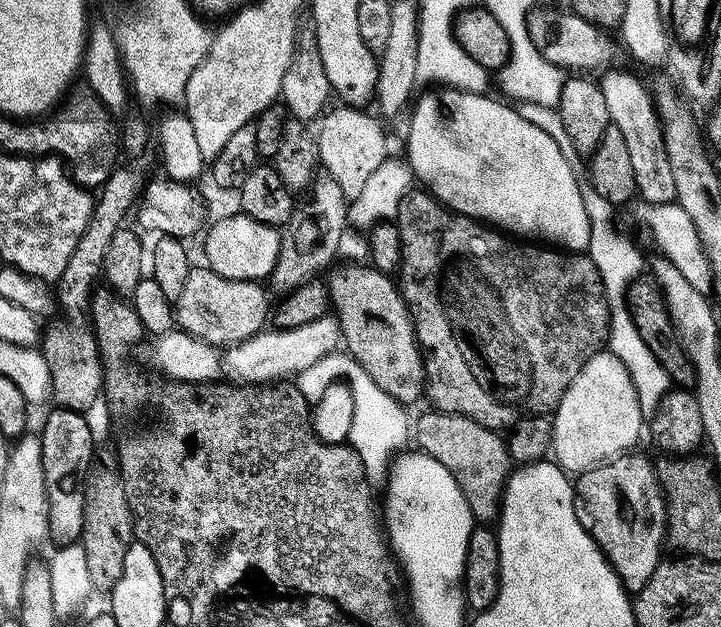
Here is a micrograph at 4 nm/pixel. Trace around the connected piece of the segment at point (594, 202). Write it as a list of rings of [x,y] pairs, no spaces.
[[[587,176],[580,180],[579,192],[582,194],[583,206],[587,216],[591,218],[591,238],[586,254],[591,258],[603,280],[604,292],[607,295],[608,306],[611,309],[611,326],[609,328],[608,348],[627,368],[627,372],[634,382],[635,390],[639,394],[639,406],[645,419],[650,420],[656,413],[658,402],[671,389],[672,383],[663,370],[661,363],[650,353],[646,342],[642,340],[632,314],[627,307],[627,295],[633,281],[643,275],[646,260],[633,242],[616,231],[614,224],[615,205],[595,190],[594,184]]]

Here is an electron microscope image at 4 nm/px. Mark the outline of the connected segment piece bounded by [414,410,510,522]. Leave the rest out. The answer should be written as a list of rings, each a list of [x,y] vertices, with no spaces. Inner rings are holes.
[[[428,410],[414,424],[414,444],[416,440],[421,453],[433,456],[446,466],[446,470],[450,470],[450,474],[454,474],[466,502],[470,502],[473,517],[480,522],[492,522],[499,517],[504,485],[510,475],[508,446],[505,437],[500,434],[453,412]]]

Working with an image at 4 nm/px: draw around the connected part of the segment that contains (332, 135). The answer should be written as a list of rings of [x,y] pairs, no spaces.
[[[360,106],[340,107],[344,108],[325,111],[319,117],[320,128],[315,135],[323,171],[332,176],[338,186],[342,186],[345,196],[353,198],[362,192],[370,176],[389,159],[388,136],[379,124],[381,121],[375,115],[372,117],[370,113],[364,112],[368,110]]]

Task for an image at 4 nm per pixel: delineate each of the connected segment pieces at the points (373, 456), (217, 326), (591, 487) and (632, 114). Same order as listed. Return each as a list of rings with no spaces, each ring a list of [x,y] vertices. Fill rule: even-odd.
[[[366,370],[352,372],[348,379],[354,398],[354,418],[350,425],[347,443],[362,458],[364,472],[368,476],[368,483],[373,486],[387,485],[390,469],[393,467],[392,455],[410,440],[410,420],[408,424],[409,409],[397,403],[376,382],[366,374]]]
[[[207,266],[193,267],[192,273],[186,278],[186,286],[182,286],[182,294],[174,301],[174,320],[179,331],[189,332],[194,338],[212,345],[217,350],[227,350],[234,344],[249,340],[265,327],[264,319],[269,319],[268,296],[270,292],[263,283],[255,280],[231,280],[222,278]]]
[[[621,454],[587,472],[579,473],[574,484],[574,495],[577,499],[576,512],[580,522],[588,529],[596,545],[604,551],[604,557],[610,566],[620,575],[620,581],[629,593],[641,592],[650,582],[654,570],[660,565],[662,553],[666,548],[668,530],[668,506],[664,491],[660,488],[660,479],[656,477],[653,461],[636,454]]]
[[[612,71],[603,73],[599,85],[606,98],[606,106],[610,109],[612,124],[622,130],[622,138],[626,141],[630,163],[634,166],[634,182],[639,199],[644,199],[648,204],[671,204],[676,198],[674,170],[666,155],[662,120],[659,115],[656,117],[658,110],[653,97],[652,100],[648,97],[641,82],[630,73]]]

